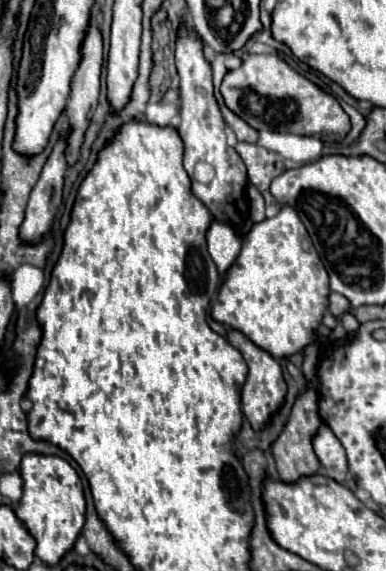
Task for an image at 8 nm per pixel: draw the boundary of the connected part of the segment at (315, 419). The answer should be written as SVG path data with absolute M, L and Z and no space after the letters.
M317 341L309 343L305 349L303 349L303 377L305 377L305 391L301 391L291 407L291 415L283 427L283 431L279 433L279 437L271 443L271 455L275 459L275 465L277 465L277 471L279 471L279 477L283 481L295 481L303 475L313 475L319 471L319 459L317 455L313 453L313 447L311 447L311 437L315 435L315 431L319 429L321 425L321 417L319 417L319 411L317 411L317 391L313 389L313 379L315 379L315 367L317 367L317 353L319 353L319 345Z

